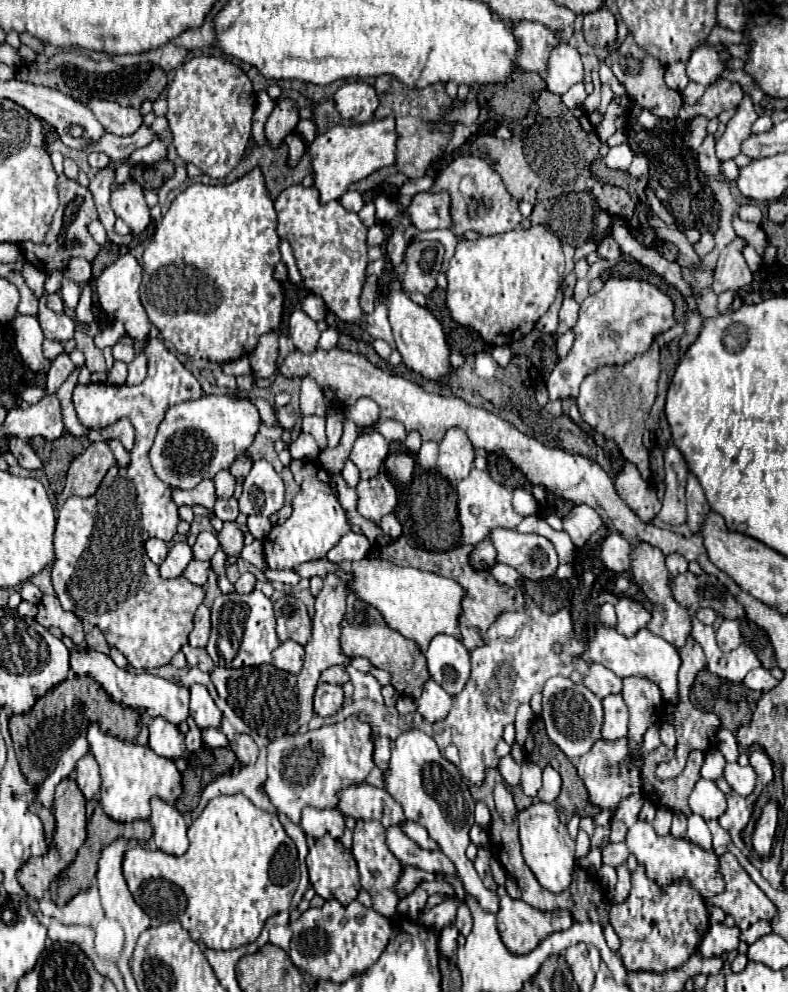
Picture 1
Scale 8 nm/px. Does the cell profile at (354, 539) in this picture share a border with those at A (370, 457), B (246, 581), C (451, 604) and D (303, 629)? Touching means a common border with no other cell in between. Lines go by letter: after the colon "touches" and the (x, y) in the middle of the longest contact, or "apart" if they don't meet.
A: apart
B: apart
C: touches (361, 558)
D: apart

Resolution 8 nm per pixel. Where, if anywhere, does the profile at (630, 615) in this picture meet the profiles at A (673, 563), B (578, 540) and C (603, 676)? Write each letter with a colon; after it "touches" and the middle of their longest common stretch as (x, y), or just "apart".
A: apart
B: apart
C: apart

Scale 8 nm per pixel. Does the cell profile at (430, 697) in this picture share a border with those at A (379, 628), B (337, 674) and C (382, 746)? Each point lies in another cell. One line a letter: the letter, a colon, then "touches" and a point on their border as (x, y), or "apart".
A: touches (422, 689)
B: apart
C: apart

